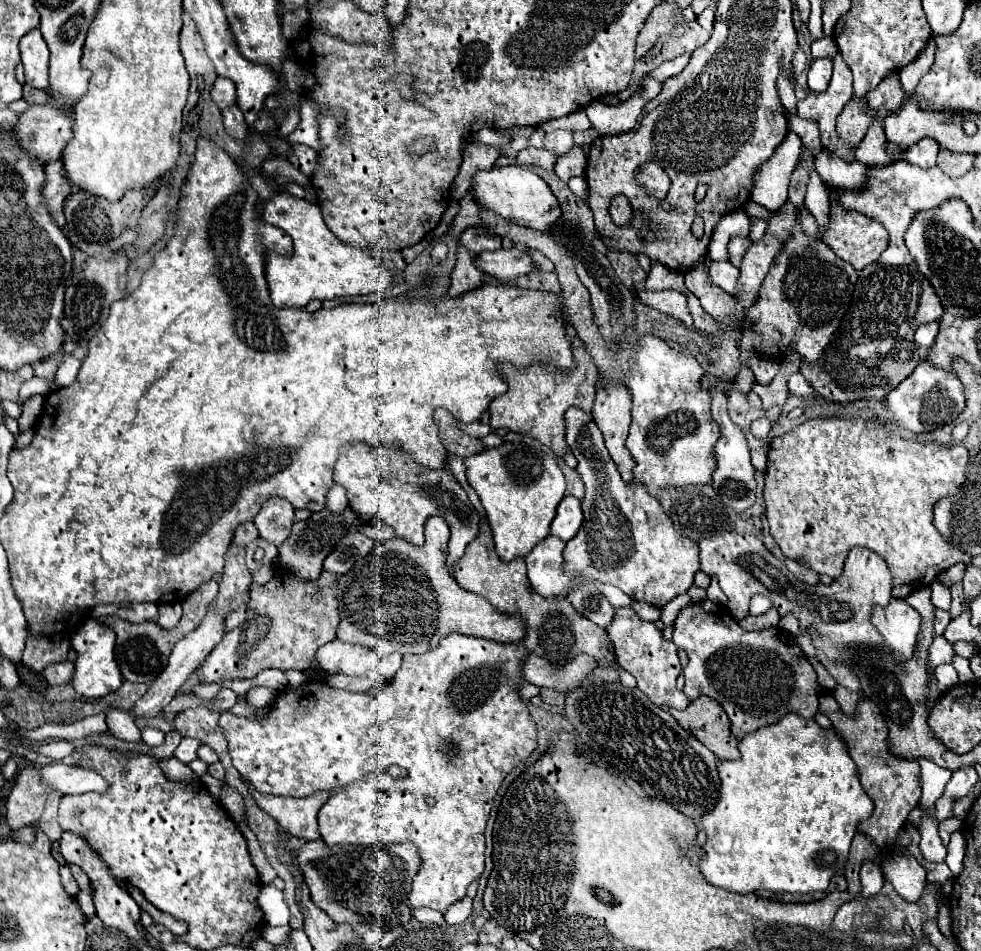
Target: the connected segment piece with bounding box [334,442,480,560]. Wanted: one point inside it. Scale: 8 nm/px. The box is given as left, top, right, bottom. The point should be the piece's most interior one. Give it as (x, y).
(412, 493)

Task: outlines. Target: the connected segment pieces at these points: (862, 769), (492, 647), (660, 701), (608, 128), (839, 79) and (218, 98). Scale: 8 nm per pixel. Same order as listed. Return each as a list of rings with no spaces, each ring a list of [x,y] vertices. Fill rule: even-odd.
[[[826,692],[826,694],[820,694],[818,710],[832,720],[834,730],[840,732],[840,736],[846,740],[848,752],[858,766],[862,786],[868,792],[868,796],[874,800],[874,806],[876,806],[872,816],[868,820],[860,822],[858,832],[872,838],[878,848],[892,850],[900,828],[906,824],[908,812],[920,804],[920,766],[918,766],[918,762],[916,760],[896,760],[888,752],[888,728],[886,728],[886,722],[882,718],[878,706],[872,700],[862,698],[858,702],[854,716],[848,716],[840,710],[834,696]]]
[[[448,634],[440,640],[438,648],[428,650],[426,654],[406,654],[402,658],[402,666],[392,678],[390,684],[386,684],[380,690],[368,690],[368,692],[346,692],[340,688],[334,688],[330,684],[318,684],[308,682],[304,686],[292,688],[286,686],[286,690],[278,692],[272,712],[268,718],[240,718],[230,712],[222,712],[220,726],[224,730],[224,736],[230,746],[230,756],[238,772],[258,790],[264,794],[274,796],[310,796],[316,790],[328,790],[330,798],[318,812],[320,822],[320,836],[326,840],[326,844],[362,844],[362,846],[382,846],[390,842],[412,842],[418,848],[420,854],[420,870],[414,876],[414,888],[408,898],[412,908],[434,908],[438,912],[446,912],[452,904],[460,902],[466,896],[466,888],[470,882],[478,880],[484,872],[484,828],[490,816],[490,808],[494,802],[494,796],[504,782],[504,778],[536,750],[536,724],[530,718],[528,706],[520,698],[520,684],[524,684],[524,678],[520,676],[520,660],[528,656],[528,650],[520,642],[512,644],[500,644],[486,638],[476,636],[464,636],[464,634]],[[392,768],[400,768],[406,772],[406,776],[396,774]]]
[[[624,606],[624,608],[616,610],[616,616],[612,618],[612,624],[606,628],[606,632],[614,644],[618,664],[636,678],[638,688],[656,706],[660,706],[660,708],[672,706],[678,710],[688,706],[688,702],[690,702],[688,696],[676,688],[676,678],[682,670],[676,646],[674,646],[674,642],[666,642],[662,638],[662,632],[652,622],[642,620],[630,606]]]
[[[644,78],[644,92],[642,94],[634,94],[630,100],[622,102],[620,106],[608,106],[602,102],[592,102],[586,110],[592,126],[598,130],[598,134],[608,136],[608,134],[618,134],[618,132],[626,132],[632,130],[636,126],[636,120],[644,108],[644,104],[648,100],[652,100],[658,92],[662,82],[654,80],[654,78]]]
[[[840,52],[832,58],[834,60],[834,76],[830,80],[830,86],[826,92],[810,92],[804,100],[798,100],[798,116],[810,118],[818,122],[822,146],[836,154],[846,156],[854,154],[856,148],[844,144],[836,134],[836,116],[842,112],[844,104],[854,96],[852,94],[852,72],[848,64],[844,64],[844,58]]]
[[[218,76],[212,88],[212,100],[220,106],[220,108],[228,108],[232,104],[236,104],[236,86],[230,78],[222,78]]]

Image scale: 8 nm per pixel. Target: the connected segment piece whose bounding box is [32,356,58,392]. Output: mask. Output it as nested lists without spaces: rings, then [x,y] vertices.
[[[52,356],[52,358],[44,360],[44,362],[38,362],[38,364],[34,364],[32,368],[34,368],[34,374],[36,374],[36,376],[40,376],[40,378],[44,378],[44,380],[50,380],[50,382],[52,382],[52,386],[50,386],[50,390],[48,390],[48,392],[54,392],[54,390],[58,388],[58,386],[56,386],[56,382],[52,380],[52,378],[54,378],[54,374],[56,374],[56,368],[58,368],[58,358],[56,358],[56,356]]]

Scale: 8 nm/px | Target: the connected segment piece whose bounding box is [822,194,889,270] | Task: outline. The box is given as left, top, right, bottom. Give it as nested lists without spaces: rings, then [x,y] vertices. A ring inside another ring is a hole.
[[[830,194],[830,200],[832,200],[830,226],[822,234],[822,240],[834,250],[836,256],[840,256],[842,260],[850,262],[856,270],[862,270],[864,266],[877,262],[878,256],[887,248],[889,242],[889,235],[885,227],[880,222],[876,222],[876,220],[868,220],[868,216],[864,216],[860,212],[844,210],[842,206],[836,204],[834,194]]]

